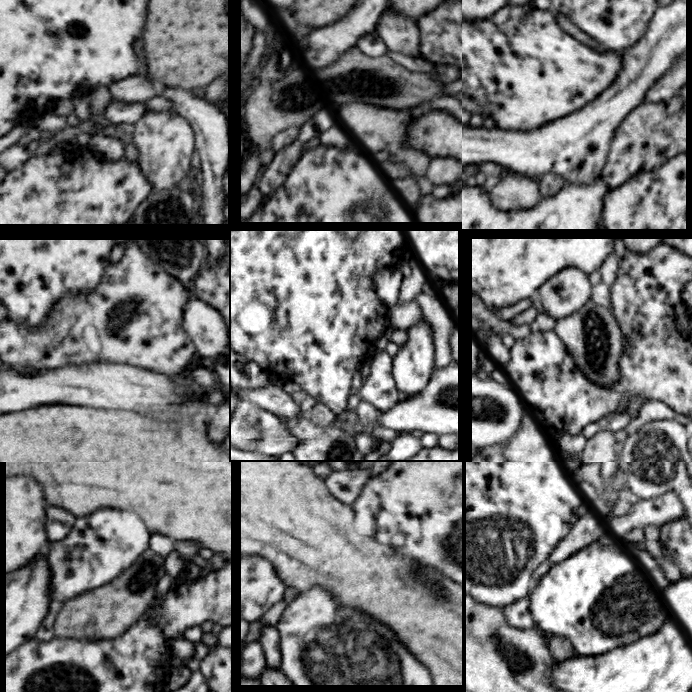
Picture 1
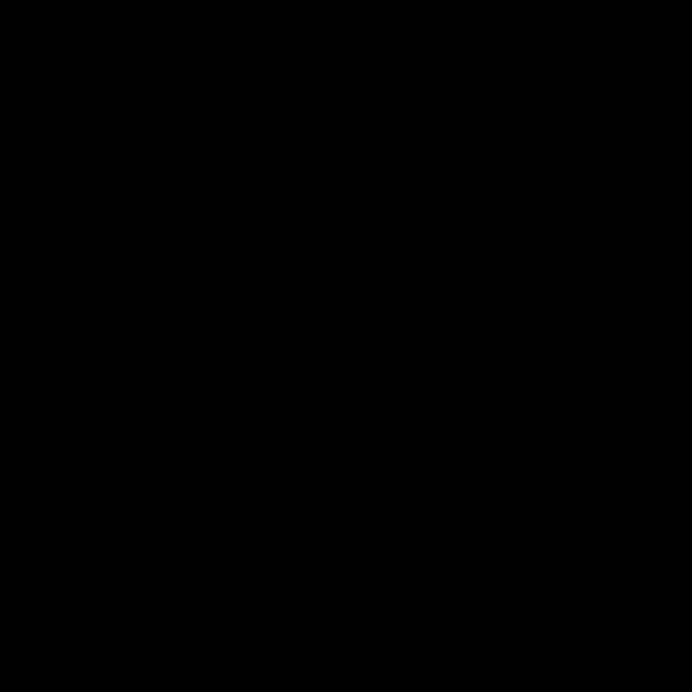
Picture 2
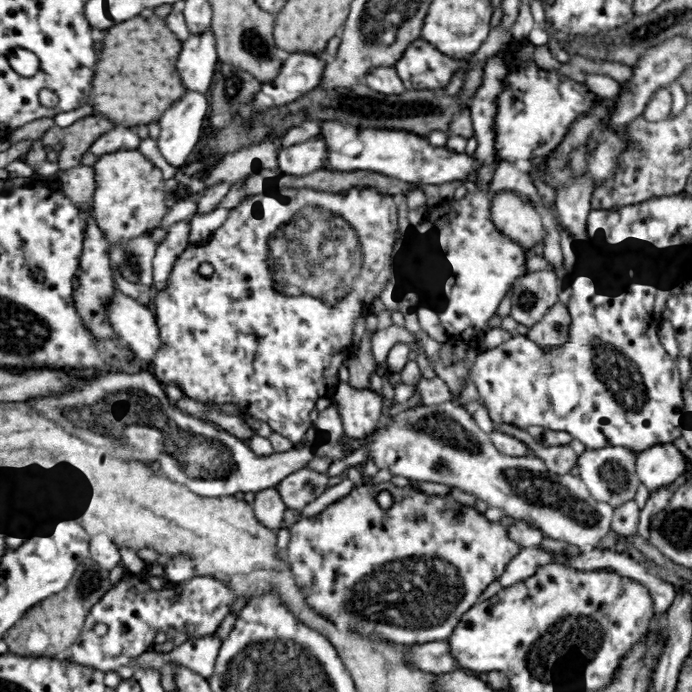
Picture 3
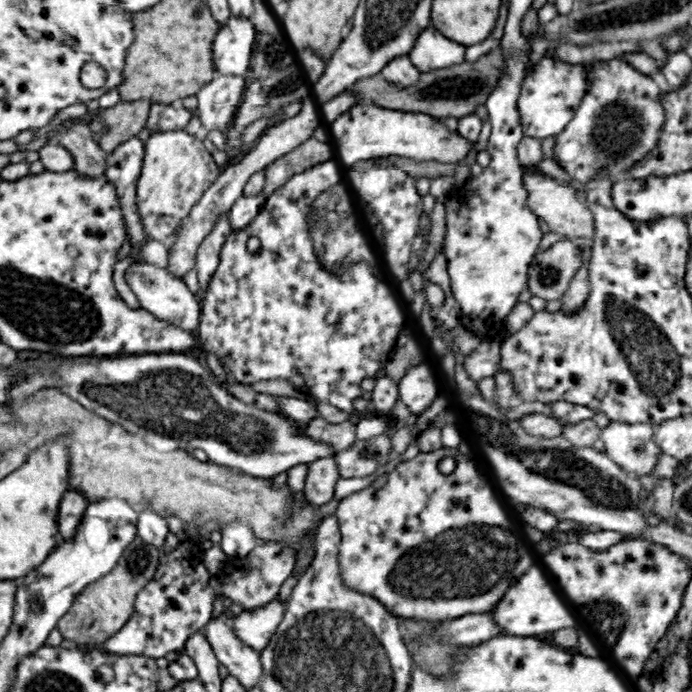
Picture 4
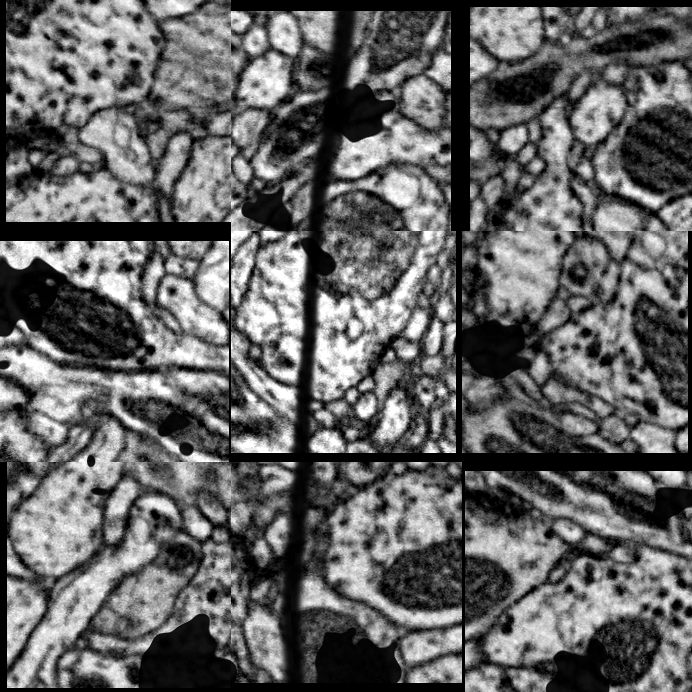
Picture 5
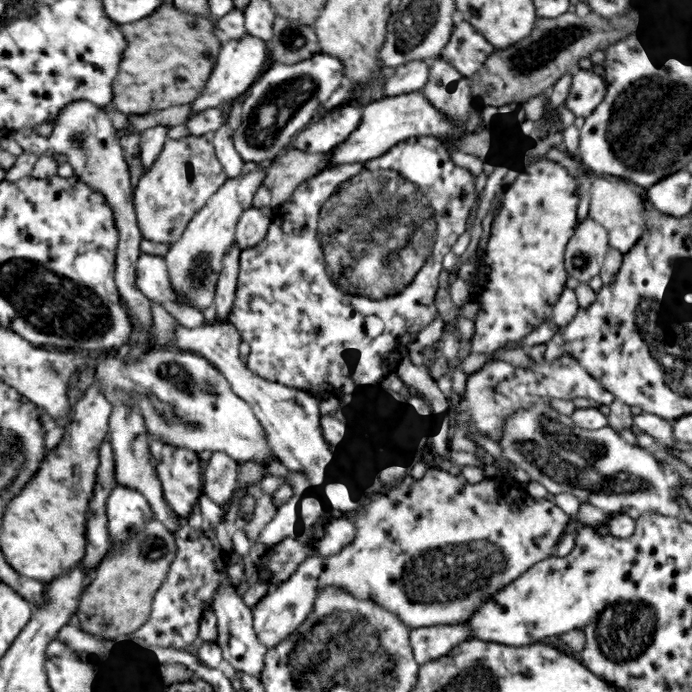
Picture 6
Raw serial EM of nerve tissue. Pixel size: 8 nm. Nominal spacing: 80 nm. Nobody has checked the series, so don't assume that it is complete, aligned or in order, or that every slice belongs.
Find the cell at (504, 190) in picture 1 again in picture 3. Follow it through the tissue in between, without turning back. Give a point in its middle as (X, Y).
(514, 218)

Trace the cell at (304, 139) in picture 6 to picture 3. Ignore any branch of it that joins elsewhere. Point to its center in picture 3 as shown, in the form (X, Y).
(309, 157)

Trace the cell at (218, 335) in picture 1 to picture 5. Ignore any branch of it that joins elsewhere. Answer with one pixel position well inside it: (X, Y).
(179, 295)

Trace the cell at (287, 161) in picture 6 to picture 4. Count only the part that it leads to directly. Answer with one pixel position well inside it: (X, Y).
(279, 174)

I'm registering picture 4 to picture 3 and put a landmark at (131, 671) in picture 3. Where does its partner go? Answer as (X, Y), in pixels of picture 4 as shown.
(185, 652)

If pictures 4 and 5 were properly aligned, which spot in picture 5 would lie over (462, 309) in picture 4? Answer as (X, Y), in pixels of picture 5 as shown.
(494, 302)

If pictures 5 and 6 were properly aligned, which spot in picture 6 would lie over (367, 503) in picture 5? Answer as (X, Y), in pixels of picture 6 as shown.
(385, 500)

